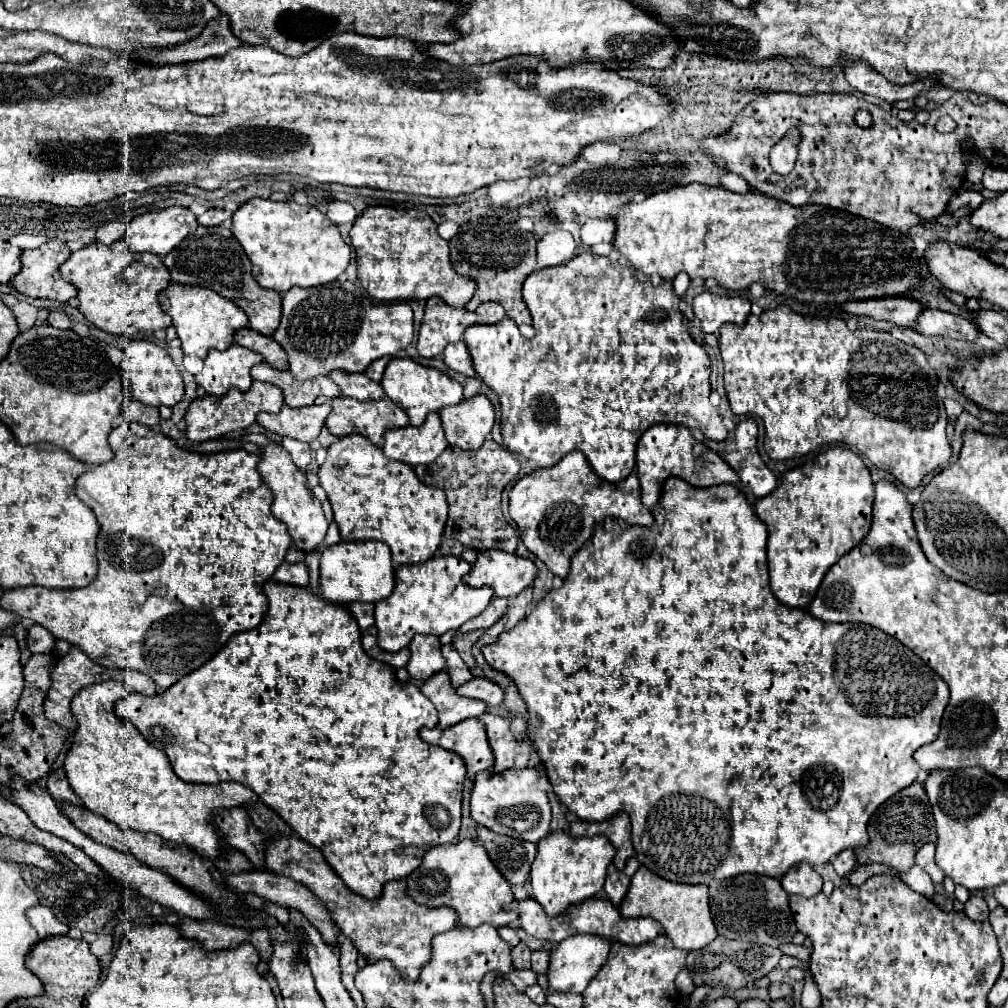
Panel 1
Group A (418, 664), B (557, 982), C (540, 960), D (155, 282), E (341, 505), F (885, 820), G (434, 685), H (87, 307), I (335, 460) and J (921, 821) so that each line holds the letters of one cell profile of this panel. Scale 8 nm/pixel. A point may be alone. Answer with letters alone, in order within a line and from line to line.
A
B
C
D H
E I
F J
G

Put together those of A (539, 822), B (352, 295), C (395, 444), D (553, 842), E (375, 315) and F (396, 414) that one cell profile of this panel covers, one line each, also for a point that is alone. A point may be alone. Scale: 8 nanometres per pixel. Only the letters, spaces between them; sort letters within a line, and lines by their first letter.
A
B E
C
D
F

